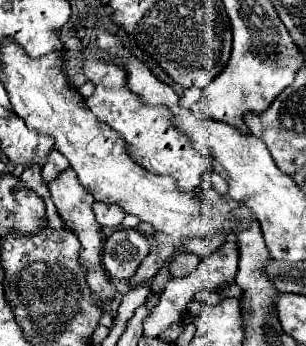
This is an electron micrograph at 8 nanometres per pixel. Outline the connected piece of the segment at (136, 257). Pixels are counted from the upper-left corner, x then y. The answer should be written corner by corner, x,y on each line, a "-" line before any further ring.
118,228
104,244
104,268
112,278
128,280
150,252
150,242
138,230

